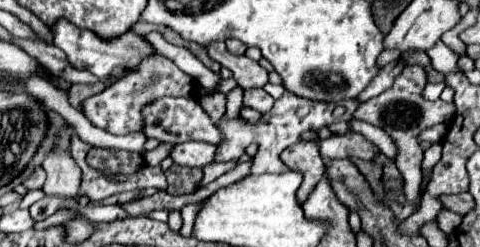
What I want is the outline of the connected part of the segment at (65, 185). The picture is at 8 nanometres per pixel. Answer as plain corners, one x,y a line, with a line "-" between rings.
70,125
62,127
60,133
58,133
60,141
48,153
48,157
42,161
42,167
46,171
46,183
44,183
42,189
44,189
46,195
58,195
58,197
64,197
64,199
78,201
82,171
70,155
72,131
74,129

